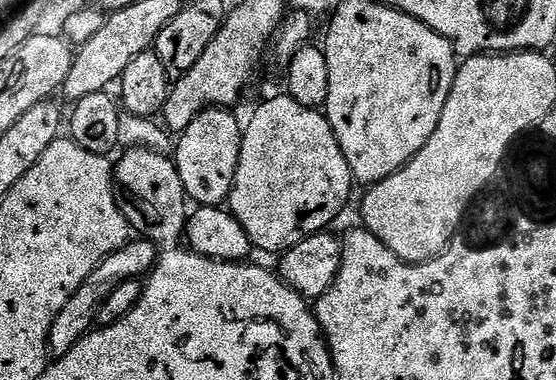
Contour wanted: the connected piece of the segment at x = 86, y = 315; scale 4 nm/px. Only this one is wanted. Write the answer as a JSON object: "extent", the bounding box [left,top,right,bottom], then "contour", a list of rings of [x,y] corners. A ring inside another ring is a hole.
{"extent":[47,240,156,356],"contour":[[[146,240],[135,241],[128,241],[127,245],[122,246],[117,253],[108,256],[87,277],[85,284],[81,284],[81,288],[77,288],[77,292],[69,300],[69,304],[65,304],[65,308],[61,308],[61,312],[57,312],[57,320],[53,320],[53,328],[47,337],[47,344],[52,355],[62,356],[73,352],[73,348],[77,348],[79,341],[96,325],[101,304],[105,304],[105,300],[109,300],[113,288],[117,288],[119,284],[142,279],[155,269],[156,243]]]}

